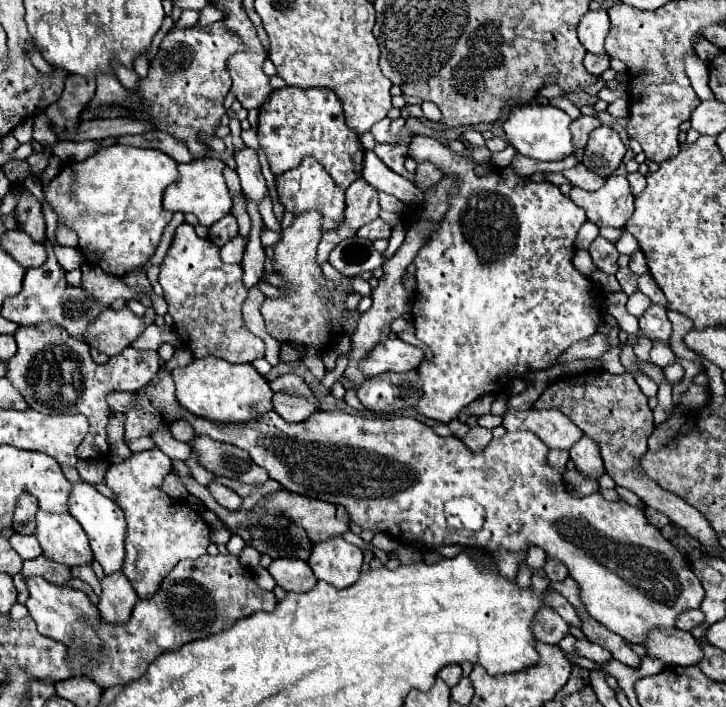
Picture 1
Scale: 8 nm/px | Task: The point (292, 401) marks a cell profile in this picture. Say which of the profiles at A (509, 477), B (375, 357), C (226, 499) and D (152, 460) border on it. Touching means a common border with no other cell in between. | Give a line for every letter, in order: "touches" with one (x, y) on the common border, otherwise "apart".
A: touches (291, 421)
B: apart
C: apart
D: apart

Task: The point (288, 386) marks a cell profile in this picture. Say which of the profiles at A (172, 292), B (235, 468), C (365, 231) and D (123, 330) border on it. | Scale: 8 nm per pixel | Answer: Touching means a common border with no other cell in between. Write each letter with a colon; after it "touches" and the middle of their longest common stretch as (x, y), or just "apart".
A: apart
B: apart
C: apart
D: apart

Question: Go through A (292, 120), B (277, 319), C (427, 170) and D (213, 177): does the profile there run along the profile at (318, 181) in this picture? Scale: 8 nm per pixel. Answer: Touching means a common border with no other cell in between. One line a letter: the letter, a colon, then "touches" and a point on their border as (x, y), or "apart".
A: touches (319, 164)
B: touches (315, 210)
C: apart
D: apart

